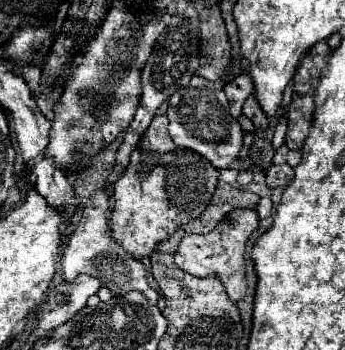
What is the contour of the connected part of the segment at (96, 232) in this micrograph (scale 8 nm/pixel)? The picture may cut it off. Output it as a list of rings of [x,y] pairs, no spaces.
[[[93,190],[87,206],[83,208],[81,222],[75,228],[75,232],[71,234],[71,238],[63,250],[61,264],[63,264],[65,280],[71,282],[79,274],[97,276],[101,280],[101,284],[105,288],[109,288],[113,294],[125,294],[129,290],[139,290],[155,304],[159,294],[153,288],[149,288],[149,282],[145,276],[147,274],[145,266],[139,260],[135,260],[131,254],[125,254],[125,250],[121,250],[121,246],[109,244],[109,242],[117,242],[109,230],[109,212],[111,212],[111,202],[109,202],[109,196],[105,194],[105,190]]]

